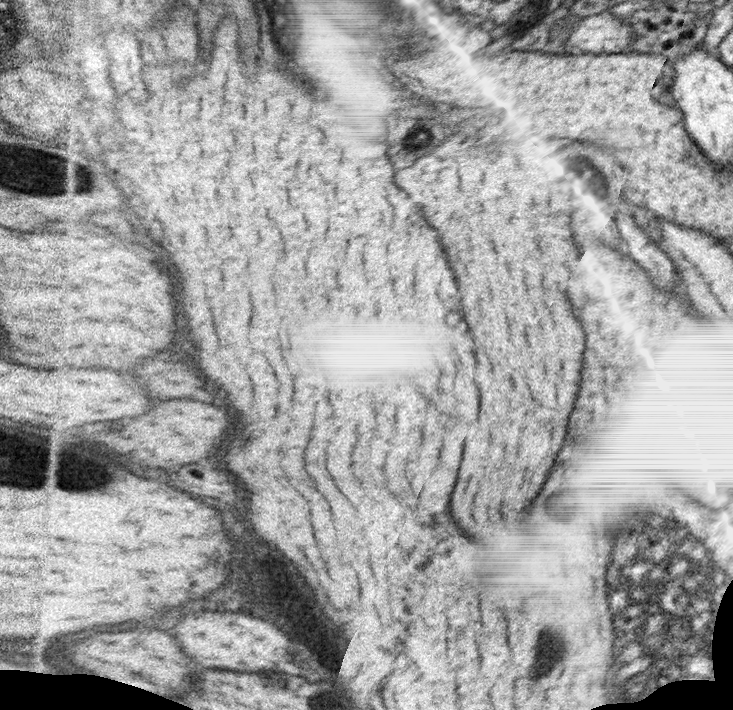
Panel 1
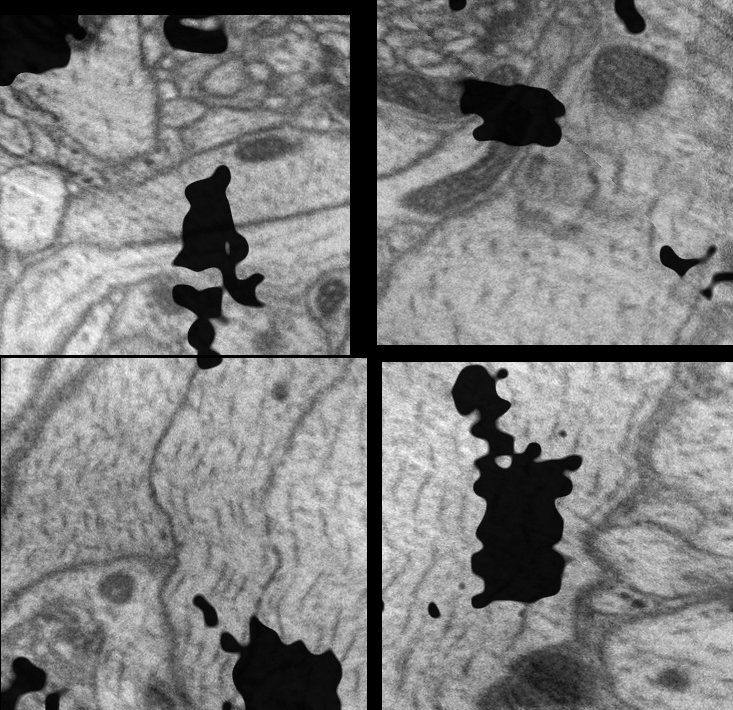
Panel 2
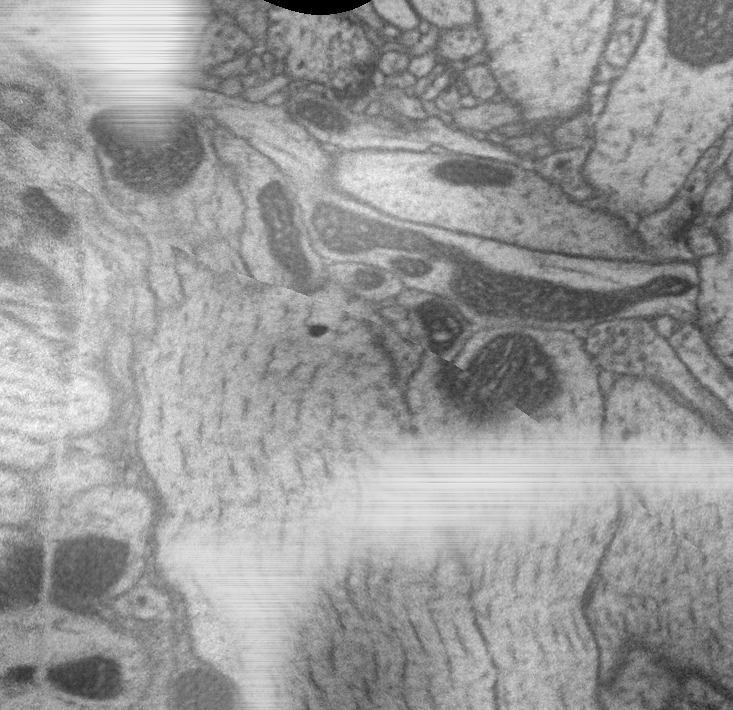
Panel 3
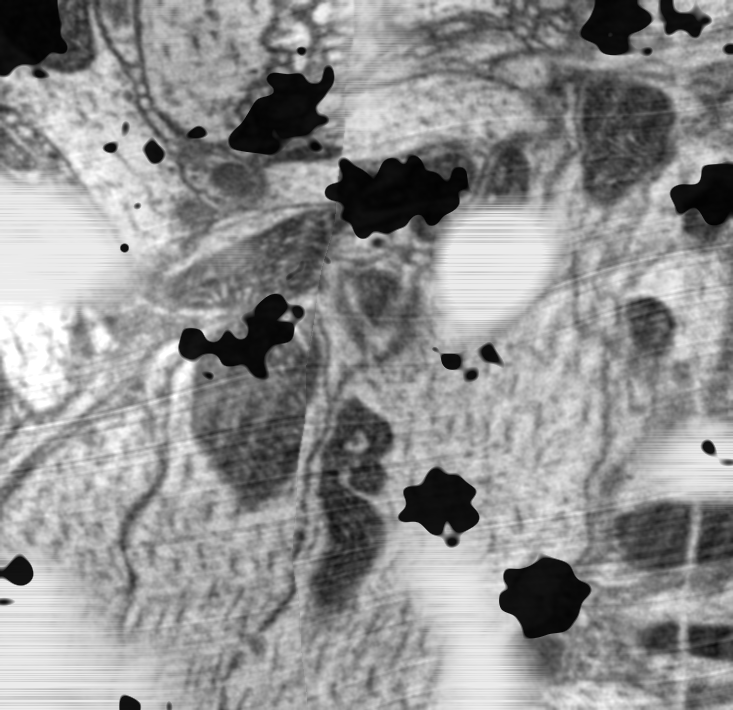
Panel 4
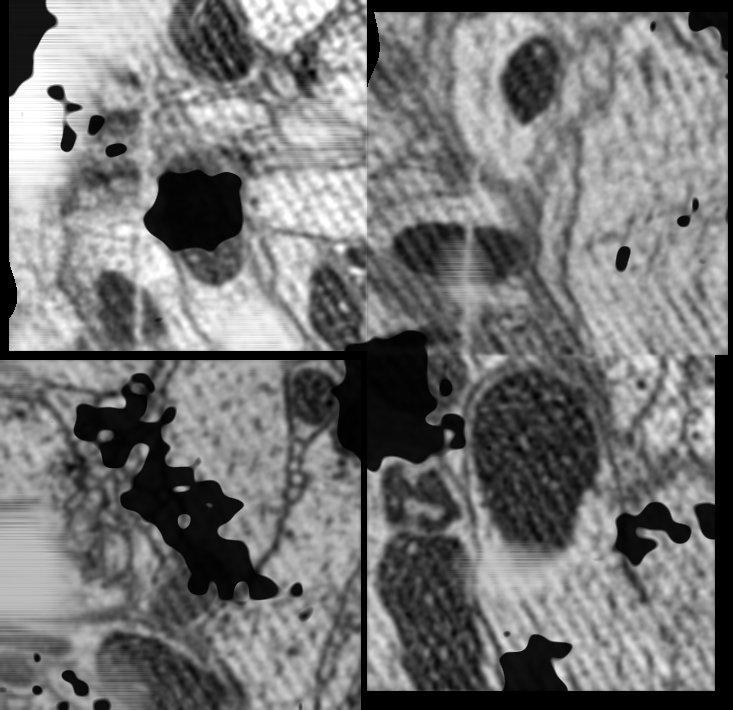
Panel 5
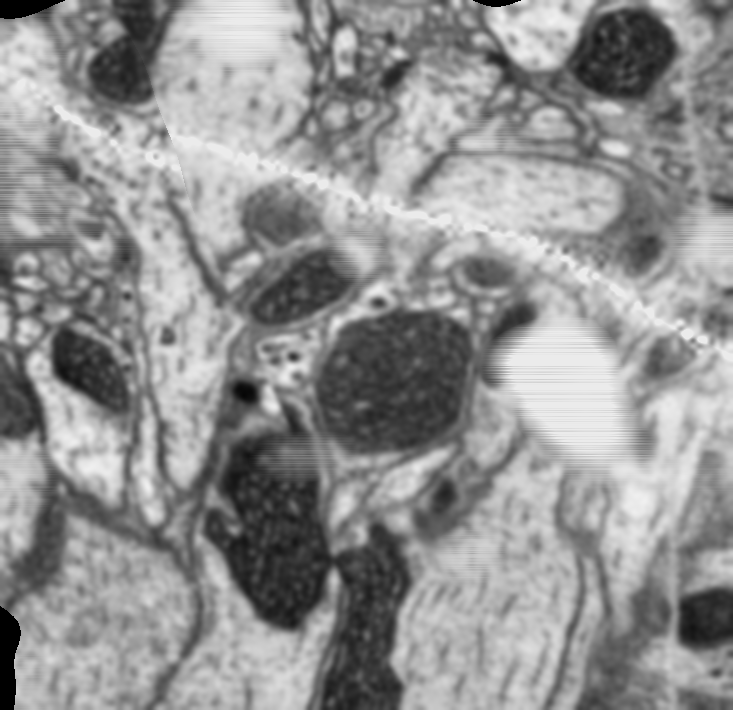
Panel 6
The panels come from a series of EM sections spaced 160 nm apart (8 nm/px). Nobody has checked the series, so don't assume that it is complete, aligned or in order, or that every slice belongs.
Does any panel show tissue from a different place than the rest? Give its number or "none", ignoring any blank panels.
none

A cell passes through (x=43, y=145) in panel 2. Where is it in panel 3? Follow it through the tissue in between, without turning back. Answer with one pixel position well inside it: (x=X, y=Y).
(x=717, y=199)

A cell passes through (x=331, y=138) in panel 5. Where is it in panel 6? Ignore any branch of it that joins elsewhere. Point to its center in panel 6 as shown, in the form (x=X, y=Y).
(x=553, y=124)

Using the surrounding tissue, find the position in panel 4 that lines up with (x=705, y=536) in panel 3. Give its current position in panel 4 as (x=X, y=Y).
(x=51, y=525)

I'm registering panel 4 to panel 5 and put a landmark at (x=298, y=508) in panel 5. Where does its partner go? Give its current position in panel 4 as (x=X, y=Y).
(x=137, y=128)

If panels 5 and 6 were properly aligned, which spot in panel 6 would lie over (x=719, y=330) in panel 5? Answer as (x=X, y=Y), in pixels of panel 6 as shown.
(x=443, y=624)

